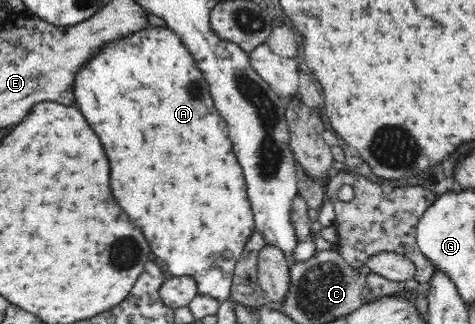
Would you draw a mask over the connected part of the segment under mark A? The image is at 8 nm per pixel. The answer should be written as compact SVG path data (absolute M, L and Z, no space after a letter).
M147 25L120 38L105 42L104 46L101 46L88 59L88 62L85 62L84 66L77 70L72 90L75 101L77 101L79 109L83 111L87 123L93 127L93 131L99 135L99 139L101 139L101 143L105 147L109 167L111 167L111 189L113 189L115 199L127 211L133 225L139 227L145 233L145 237L147 237L147 241L151 245L151 251L165 263L165 267L167 267L166 275L169 277L189 275L197 280L199 294L211 295L219 301L230 297L234 269L244 250L244 245L256 228L254 212L248 199L242 168L235 153L231 151L231 141L229 141L229 135L227 135L227 129L225 129L225 121L219 115L219 111L215 109L215 105L213 105L209 82L205 80L205 76L197 66L191 50L185 46L185 42L181 41L181 36L169 26Z

